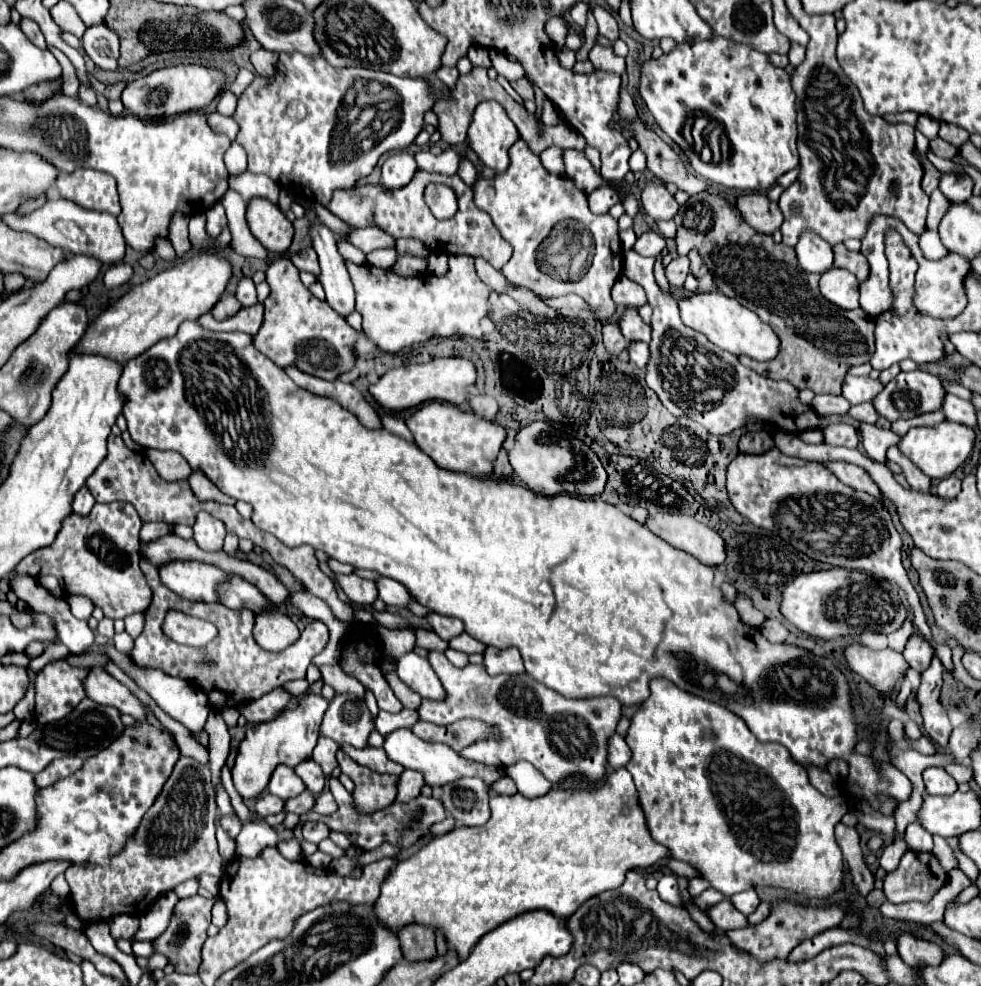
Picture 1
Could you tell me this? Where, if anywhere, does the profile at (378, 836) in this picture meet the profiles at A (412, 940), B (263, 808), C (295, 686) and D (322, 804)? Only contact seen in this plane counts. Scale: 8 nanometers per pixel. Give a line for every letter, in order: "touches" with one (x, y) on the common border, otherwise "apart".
A: apart
B: apart
C: apart
D: touches (335, 803)

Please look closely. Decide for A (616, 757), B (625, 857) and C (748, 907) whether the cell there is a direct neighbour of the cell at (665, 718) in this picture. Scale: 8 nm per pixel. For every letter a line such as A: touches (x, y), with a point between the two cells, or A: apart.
A: touches (630, 750)
B: touches (643, 813)
C: touches (741, 891)

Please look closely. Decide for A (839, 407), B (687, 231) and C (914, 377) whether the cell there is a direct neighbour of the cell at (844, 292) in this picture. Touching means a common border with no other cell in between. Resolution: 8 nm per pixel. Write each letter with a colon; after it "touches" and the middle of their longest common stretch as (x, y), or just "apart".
A: apart
B: touches (831, 301)
C: apart

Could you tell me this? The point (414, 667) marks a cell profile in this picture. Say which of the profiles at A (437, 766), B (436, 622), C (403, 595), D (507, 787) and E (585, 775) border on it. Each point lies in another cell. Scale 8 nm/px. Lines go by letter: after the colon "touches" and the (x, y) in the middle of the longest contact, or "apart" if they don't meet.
A: apart
B: apart
C: apart
D: apart
E: touches (439, 681)

